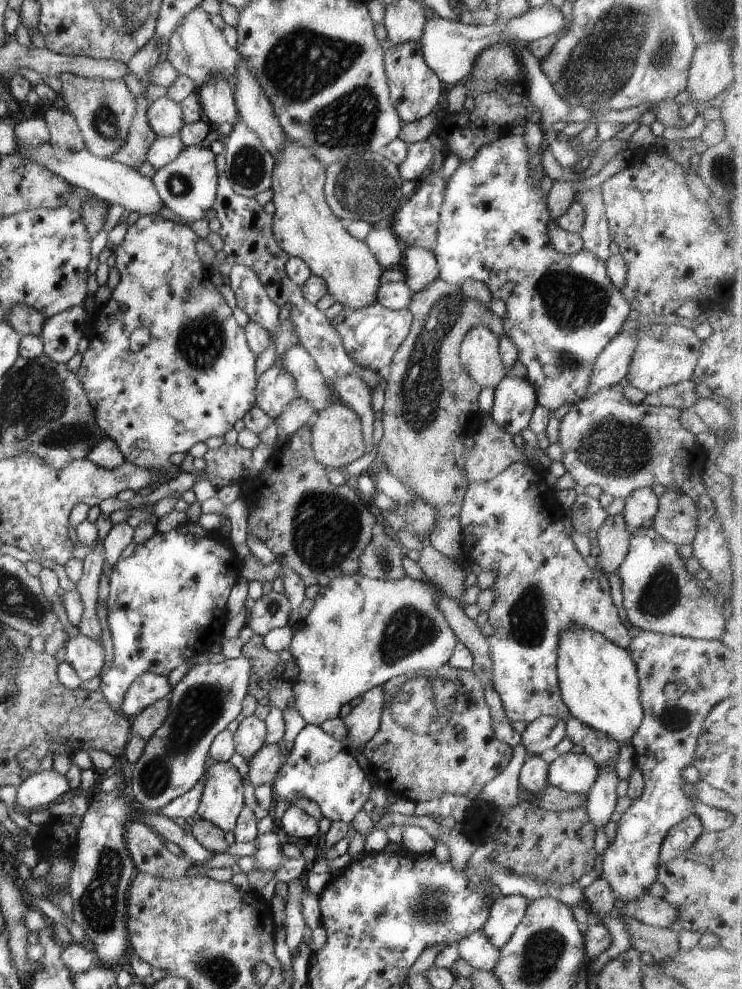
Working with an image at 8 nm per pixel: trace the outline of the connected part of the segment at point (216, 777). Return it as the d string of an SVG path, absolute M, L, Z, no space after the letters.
M217 762L207 769L198 816L225 833L232 832L244 804L244 781L234 765Z

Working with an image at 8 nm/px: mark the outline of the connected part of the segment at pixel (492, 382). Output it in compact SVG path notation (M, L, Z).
M472 327L461 342L460 360L466 372L482 387L493 388L509 374L499 353L499 338L489 327Z

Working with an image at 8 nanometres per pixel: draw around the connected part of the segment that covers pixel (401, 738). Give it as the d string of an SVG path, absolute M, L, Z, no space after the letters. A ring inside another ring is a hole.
M446 663L436 670L416 671L412 674L397 676L396 678L385 682L381 687L386 696L389 697L388 704L383 708L380 728L363 746L361 752L362 759L366 760L365 764L368 764L367 770L372 777L373 782L385 787L387 792L393 793L397 798L412 800L412 802L415 802L416 804L438 798L443 794L462 795L469 798L471 801L474 801L477 798L481 798L484 786L486 786L493 778L496 778L496 775L501 773L505 766L508 766L513 755L513 748L500 742L500 740L495 737L490 710L484 699L484 689L482 688L480 679L478 679L478 676L473 670L460 670Z

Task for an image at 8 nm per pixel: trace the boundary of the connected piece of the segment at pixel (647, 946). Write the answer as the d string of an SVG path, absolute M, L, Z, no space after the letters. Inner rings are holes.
M626 917L623 921L631 936L631 948L639 953L650 952L655 963L660 964L680 950L675 929L647 925L632 917Z

